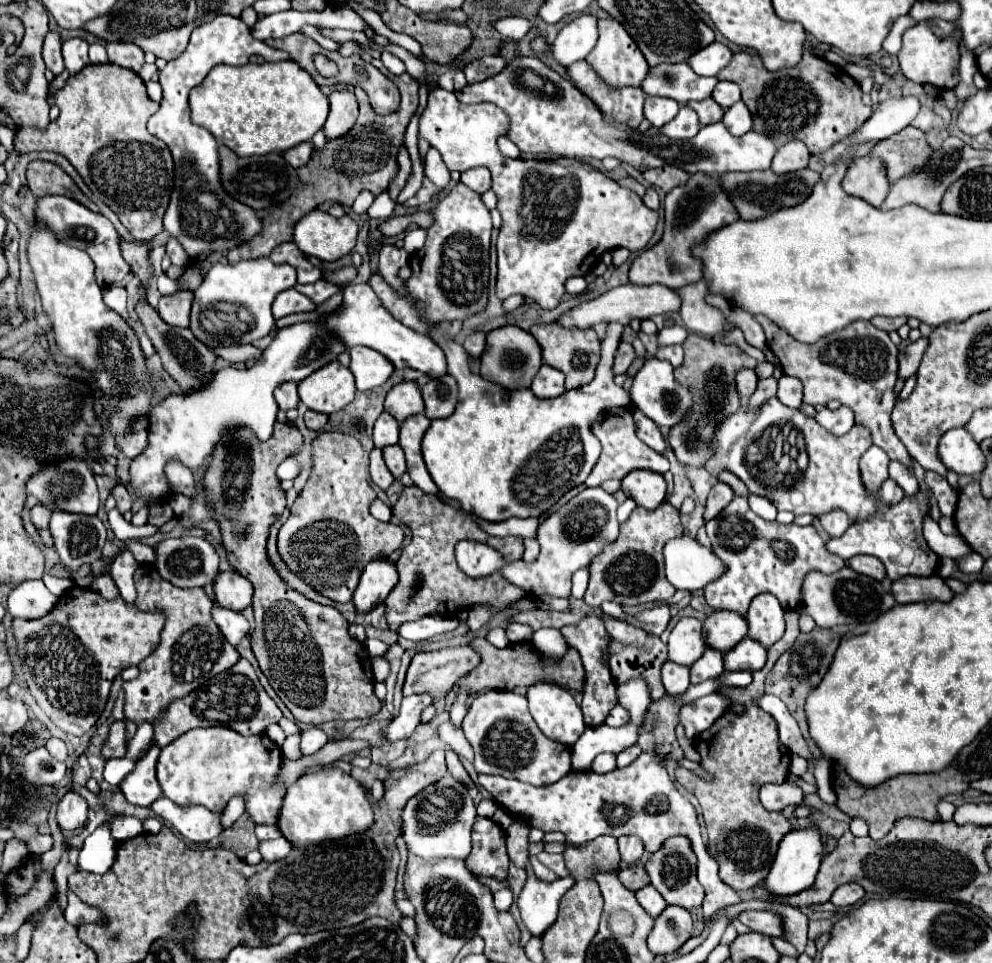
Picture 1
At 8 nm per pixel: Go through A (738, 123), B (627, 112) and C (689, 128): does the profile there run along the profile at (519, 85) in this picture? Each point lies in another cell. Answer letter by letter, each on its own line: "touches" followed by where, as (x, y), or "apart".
A: touches (731, 132)
B: touches (600, 109)
C: touches (679, 139)

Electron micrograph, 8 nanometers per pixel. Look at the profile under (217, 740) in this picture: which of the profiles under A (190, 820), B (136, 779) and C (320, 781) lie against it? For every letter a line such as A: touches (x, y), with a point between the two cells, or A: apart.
A: touches (191, 804)
B: touches (156, 775)
C: touches (281, 805)

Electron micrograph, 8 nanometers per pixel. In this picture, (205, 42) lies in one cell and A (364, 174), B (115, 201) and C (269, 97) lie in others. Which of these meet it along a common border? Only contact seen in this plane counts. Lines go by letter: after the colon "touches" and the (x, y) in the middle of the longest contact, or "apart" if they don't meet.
A: touches (250, 237)
B: touches (172, 158)
C: touches (199, 84)

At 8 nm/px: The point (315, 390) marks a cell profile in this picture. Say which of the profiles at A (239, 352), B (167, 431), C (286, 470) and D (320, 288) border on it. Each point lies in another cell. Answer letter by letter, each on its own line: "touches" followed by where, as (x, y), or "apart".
A: apart
B: touches (317, 370)
C: apart
D: apart

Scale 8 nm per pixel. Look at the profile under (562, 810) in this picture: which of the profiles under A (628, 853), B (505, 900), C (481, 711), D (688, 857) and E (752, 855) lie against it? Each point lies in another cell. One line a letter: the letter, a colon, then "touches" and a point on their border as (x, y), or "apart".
A: touches (636, 836)
B: apart
C: touches (525, 782)
D: touches (694, 854)
E: touches (718, 870)

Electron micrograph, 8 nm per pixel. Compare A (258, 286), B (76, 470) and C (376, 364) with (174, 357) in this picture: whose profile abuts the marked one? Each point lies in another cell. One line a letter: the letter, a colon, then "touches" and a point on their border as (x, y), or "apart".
A: touches (199, 340)
B: apart
C: apart

